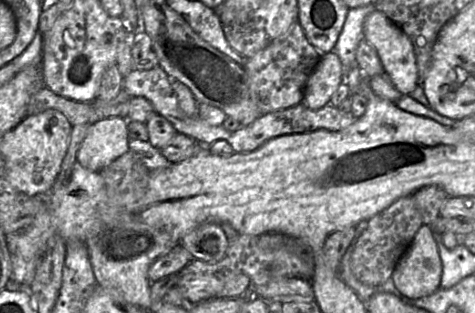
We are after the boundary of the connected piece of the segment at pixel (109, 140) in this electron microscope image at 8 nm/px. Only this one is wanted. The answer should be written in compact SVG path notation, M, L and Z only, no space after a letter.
M109 117L91 125L77 154L85 169L99 172L129 151L128 120Z

